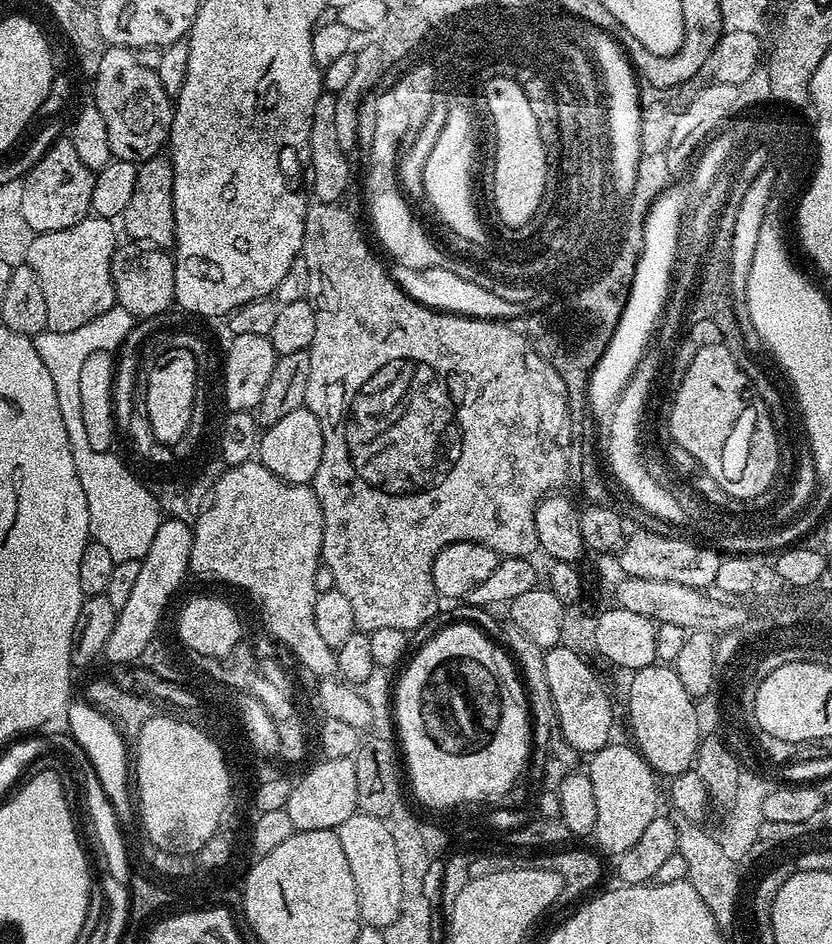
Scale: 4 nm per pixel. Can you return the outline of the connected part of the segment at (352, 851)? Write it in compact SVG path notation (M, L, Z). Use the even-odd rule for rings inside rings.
M357 810L350 818L346 818L346 822L340 824L338 835L342 850L346 850L346 862L350 862L350 870L354 874L360 899L360 919L365 925L383 927L386 920L396 919L405 903L403 878L400 870L389 870L378 862L374 846L370 850L370 822L370 814Z

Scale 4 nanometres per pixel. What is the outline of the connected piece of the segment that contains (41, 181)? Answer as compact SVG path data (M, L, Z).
M59 138L45 152L45 156L29 170L26 175L27 183L22 184L21 210L26 225L36 230L69 231L78 222L88 219L92 212L92 195L96 181L93 169L88 168L77 158L72 149L72 141L68 138Z

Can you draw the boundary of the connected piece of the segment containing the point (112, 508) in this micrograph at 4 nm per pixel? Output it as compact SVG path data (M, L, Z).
M119 306L106 310L98 318L86 322L86 326L78 326L78 330L66 330L65 332L42 331L34 338L38 358L46 366L50 379L54 382L54 394L58 398L58 414L62 414L62 426L66 430L66 438L70 442L70 454L74 458L74 470L78 474L78 482L82 482L82 494L86 494L86 506L90 510L90 536L95 543L104 547L114 558L117 564L127 560L141 561L150 550L150 542L154 542L154 534L158 534L158 526L162 519L162 513L154 494L144 485L143 479L135 476L118 457L115 451L99 452L86 442L86 426L82 423L82 394L78 387L78 378L82 378L82 365L86 358L95 352L112 352L132 332L134 318L126 309Z

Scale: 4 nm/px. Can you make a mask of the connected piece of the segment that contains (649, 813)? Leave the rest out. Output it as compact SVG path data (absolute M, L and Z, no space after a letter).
M617 742L608 743L602 750L591 753L592 760L586 765L590 782L594 786L594 800L598 802L598 822L594 833L597 840L608 852L619 854L630 850L642 830L658 815L656 808L657 773L635 747L627 748Z

